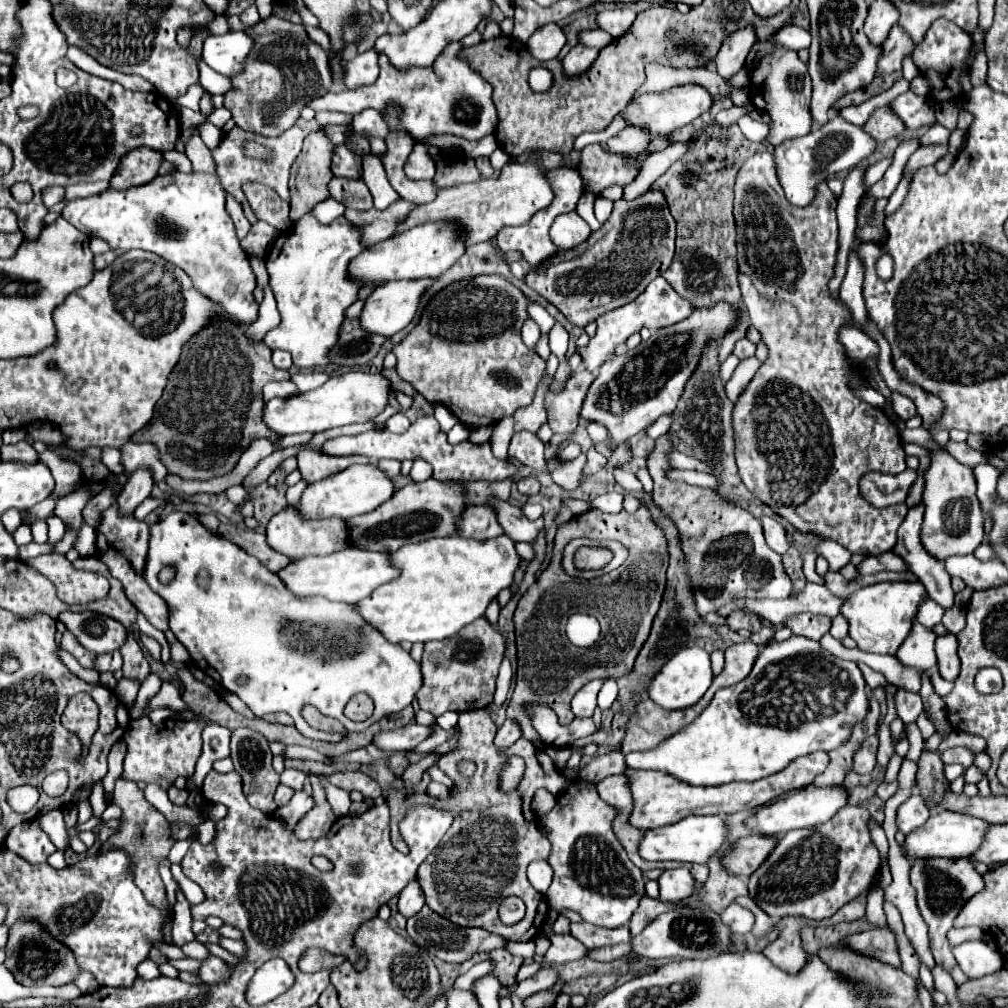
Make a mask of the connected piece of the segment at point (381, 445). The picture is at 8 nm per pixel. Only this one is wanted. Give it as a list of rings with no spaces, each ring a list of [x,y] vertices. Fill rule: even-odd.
[[[433,415],[427,417],[419,417],[403,435],[391,433],[389,429],[379,429],[379,431],[367,431],[355,437],[337,437],[337,439],[329,439],[321,453],[329,455],[329,457],[345,457],[345,455],[365,455],[365,457],[373,457],[377,459],[415,459],[421,457],[427,463],[431,463],[433,467],[433,477],[437,481],[477,481],[477,479],[487,479],[487,481],[499,481],[499,479],[507,479],[513,477],[518,471],[511,463],[499,461],[493,457],[489,443],[483,445],[473,445],[469,441],[463,441],[459,445],[449,445],[447,443],[447,435],[439,429],[439,423]]]

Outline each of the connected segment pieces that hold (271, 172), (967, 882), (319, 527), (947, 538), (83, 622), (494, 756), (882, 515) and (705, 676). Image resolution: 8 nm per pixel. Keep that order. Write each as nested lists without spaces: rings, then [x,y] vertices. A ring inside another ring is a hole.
[[[299,119],[291,129],[287,129],[285,133],[281,133],[281,135],[277,135],[277,137],[263,137],[263,135],[243,131],[243,129],[239,129],[239,127],[233,127],[229,133],[223,135],[221,143],[219,143],[217,149],[213,151],[213,161],[215,161],[215,167],[217,167],[217,175],[219,175],[219,179],[221,179],[223,189],[225,189],[229,195],[233,195],[233,197],[237,199],[237,203],[241,203],[243,213],[245,213],[245,217],[247,217],[247,221],[249,221],[251,225],[257,223],[257,219],[255,219],[255,213],[251,211],[251,207],[249,207],[249,203],[247,203],[247,199],[245,199],[245,195],[243,195],[243,191],[241,191],[241,185],[253,179],[253,183],[263,183],[263,185],[273,187],[273,189],[279,193],[279,197],[283,197],[283,199],[289,201],[289,187],[287,187],[287,181],[289,181],[289,167],[291,167],[291,163],[295,161],[295,157],[301,153],[303,139],[305,139],[309,133],[315,133],[315,131],[323,131],[323,133],[329,137],[329,141],[331,141],[333,145],[343,145],[343,143],[349,139],[349,135],[351,135],[351,127],[349,127],[349,125],[319,125],[317,119],[311,119],[311,121]],[[245,141],[255,141],[255,143],[259,143],[259,145],[269,147],[269,159],[247,157],[247,155],[245,155],[245,149],[243,149],[243,143],[245,143]]]
[[[925,859],[915,861],[911,867],[911,885],[917,889],[917,905],[919,911],[929,927],[929,939],[931,939],[931,953],[935,957],[935,963],[943,965],[947,973],[957,965],[951,945],[947,941],[947,931],[953,927],[955,917],[963,909],[963,905],[979,891],[983,891],[983,877],[975,871],[971,863],[965,859]]]
[[[287,507],[279,511],[265,527],[265,537],[267,545],[281,553],[287,555],[289,559],[301,559],[307,555],[327,555],[339,549],[347,547],[347,529],[343,519],[321,519],[321,521],[301,521],[299,513],[293,507]]]
[[[947,451],[931,453],[931,467],[925,473],[925,521],[921,543],[931,557],[945,561],[951,555],[969,555],[983,541],[983,509],[977,499],[977,483],[971,467],[959,463]]]
[[[65,611],[57,619],[65,623],[65,627],[79,639],[85,649],[93,653],[115,651],[127,639],[125,627],[119,621],[93,611]]]
[[[485,709],[479,711],[467,711],[459,713],[459,727],[461,737],[457,741],[457,747],[441,757],[439,767],[443,773],[447,773],[453,781],[451,795],[447,800],[439,800],[431,797],[426,792],[413,791],[413,789],[391,789],[387,795],[387,805],[390,810],[390,835],[393,847],[401,853],[407,853],[407,845],[401,841],[399,835],[399,821],[403,818],[411,804],[427,804],[443,809],[449,809],[453,814],[453,825],[441,839],[439,847],[419,865],[417,879],[421,883],[421,889],[425,891],[425,903],[439,915],[447,917],[455,925],[461,927],[483,927],[491,933],[497,933],[505,937],[507,941],[529,941],[537,937],[541,931],[545,913],[549,913],[549,905],[541,893],[537,893],[529,879],[527,879],[527,865],[535,859],[547,859],[549,855],[549,841],[539,829],[537,815],[531,809],[531,801],[537,789],[545,787],[547,791],[565,791],[567,789],[567,777],[561,775],[561,771],[555,767],[555,763],[549,759],[545,751],[539,751],[533,747],[525,737],[515,741],[507,753],[503,755],[495,747],[495,735],[497,725],[491,721],[489,713]],[[519,755],[525,761],[525,777],[519,783],[517,791],[513,793],[499,793],[497,789],[497,771],[499,761],[503,757]],[[471,759],[477,763],[477,771],[473,779],[463,779],[457,773],[457,761]],[[503,895],[517,895],[523,899],[527,913],[525,917],[505,927],[499,919],[499,905],[503,901]]]
[[[755,153],[749,157],[735,181],[735,223],[737,223],[737,261],[743,307],[749,313],[751,325],[763,335],[769,347],[769,359],[761,365],[747,389],[739,395],[733,407],[733,437],[739,477],[745,487],[777,515],[787,519],[797,531],[827,537],[847,547],[851,553],[879,555],[891,551],[897,543],[897,529],[907,515],[907,509],[875,509],[859,495],[859,479],[863,473],[877,469],[885,473],[901,473],[907,469],[905,451],[897,425],[883,413],[861,399],[849,387],[847,377],[853,363],[843,355],[837,341],[837,331],[847,323],[843,303],[835,303],[827,295],[827,279],[835,271],[837,255],[837,201],[827,185],[819,185],[811,205],[797,207],[787,201],[777,177],[775,159],[771,153]],[[777,303],[789,303],[799,315],[777,315]],[[843,401],[851,403],[851,411],[839,411]],[[871,433],[869,449],[857,447],[857,437]]]
[[[687,647],[679,651],[675,659],[669,659],[669,663],[665,663],[663,671],[659,671],[659,675],[649,687],[649,697],[665,709],[687,709],[693,707],[705,695],[705,691],[711,687],[711,681],[713,681],[713,667],[709,653],[701,647]]]

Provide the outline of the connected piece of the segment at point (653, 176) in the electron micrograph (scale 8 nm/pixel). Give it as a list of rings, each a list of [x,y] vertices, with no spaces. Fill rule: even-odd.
[[[673,141],[666,149],[650,155],[636,177],[625,186],[623,198],[633,200],[648,191],[649,186],[688,150],[689,142]]]

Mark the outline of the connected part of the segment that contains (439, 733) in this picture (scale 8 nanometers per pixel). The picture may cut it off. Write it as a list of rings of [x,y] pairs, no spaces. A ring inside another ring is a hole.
[[[433,723],[431,725],[433,727],[433,731],[431,731],[431,735],[421,743],[421,745],[418,745],[415,749],[418,753],[429,753],[429,751],[435,751],[439,745],[443,745],[443,743],[447,743],[449,739],[453,739],[455,735],[457,735],[457,727],[453,727],[453,729],[443,729],[443,727],[439,727],[437,723]]]

